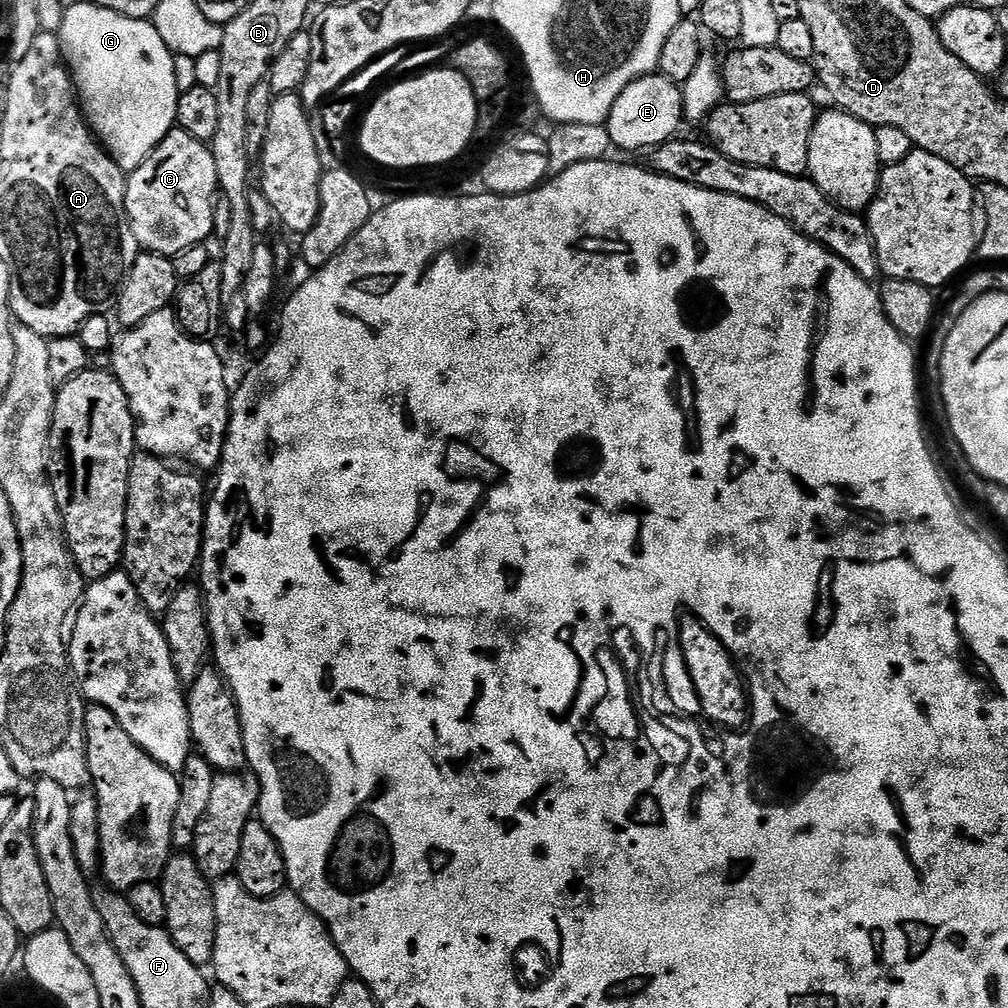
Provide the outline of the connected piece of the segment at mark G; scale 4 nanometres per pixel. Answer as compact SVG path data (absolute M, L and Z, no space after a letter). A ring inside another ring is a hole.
M81 2L78 6L65 8L58 35L60 52L76 86L78 107L92 135L100 141L109 158L124 173L131 174L135 168L142 166L142 162L146 162L146 158L150 158L153 150L177 127L180 92L175 82L173 52L166 42L162 42L162 34L158 34L151 19L126 18L94 2Z

